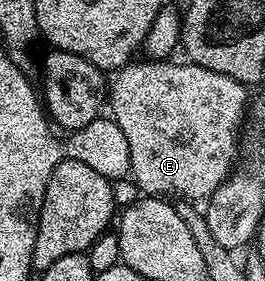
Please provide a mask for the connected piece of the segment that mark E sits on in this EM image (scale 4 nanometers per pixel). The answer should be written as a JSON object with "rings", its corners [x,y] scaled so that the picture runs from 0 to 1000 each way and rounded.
{"rings":[[[540,214],[543,221],[494,221],[460,246],[449,246],[426,267],[408,313],[408,384],[415,413],[438,431],[483,502],[494,555],[494,630],[517,651],[525,680],[551,698],[611,705],[623,698],[653,698],[702,712],[762,712],[789,708],[789,698],[857,637],[872,612],[887,609],[891,580],[883,566],[898,555],[898,466],[913,456],[913,409],[928,399],[928,327],[932,302],[909,299],[891,278],[860,278],[838,260],[762,242],[751,231],[721,221],[691,221],[694,228],[664,224],[664,214],[638,217],[570,217]]]}

